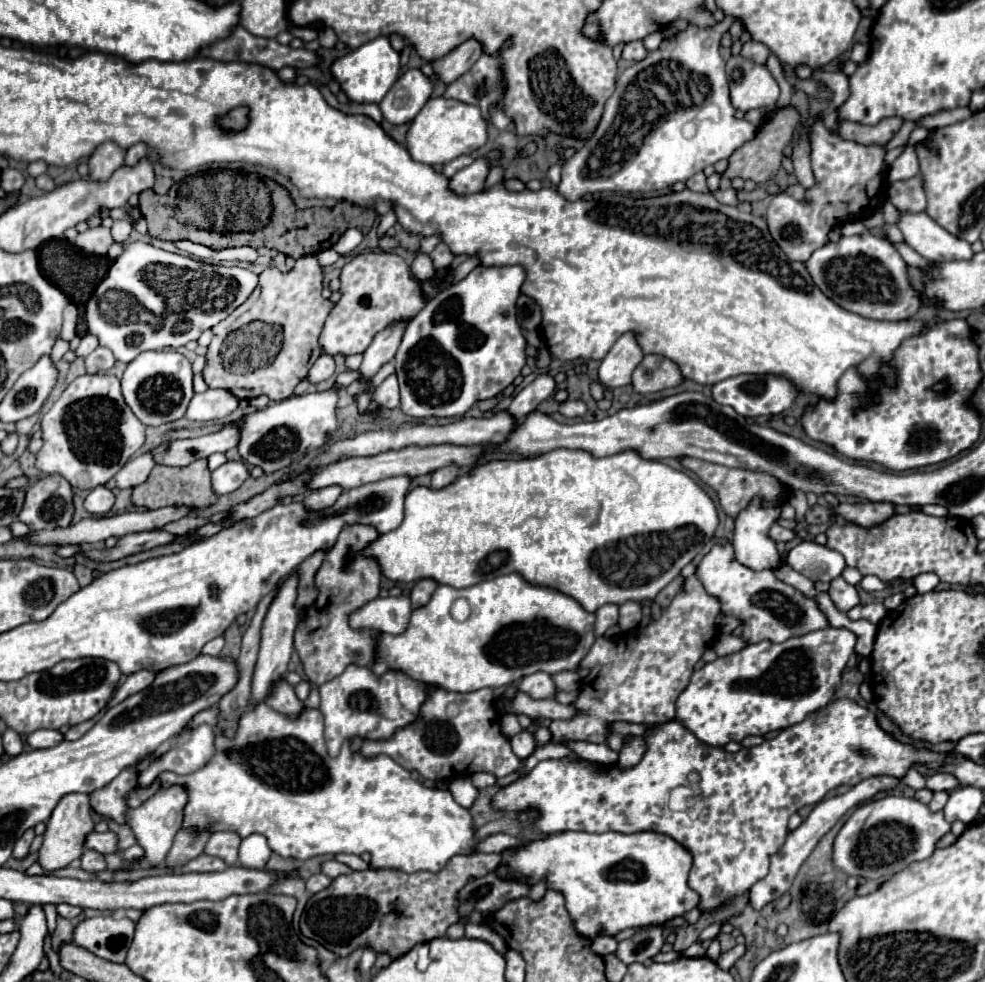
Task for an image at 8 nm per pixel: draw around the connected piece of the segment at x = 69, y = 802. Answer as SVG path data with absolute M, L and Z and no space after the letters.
M70 793L70 795L64 795L56 809L52 811L50 819L48 819L48 827L46 827L46 833L44 833L44 843L40 847L40 857L38 857L38 863L48 871L56 871L56 869L62 869L66 865L70 865L74 859L78 859L84 851L82 843L84 843L84 837L94 829L94 821L90 817L90 801L88 801L88 795L86 793Z

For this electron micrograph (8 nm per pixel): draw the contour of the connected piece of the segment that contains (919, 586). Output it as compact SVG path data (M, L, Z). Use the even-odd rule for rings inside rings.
M920 573L914 579L908 579L906 583L912 583L918 593L928 593L928 591L932 591L940 583L940 579L934 573Z

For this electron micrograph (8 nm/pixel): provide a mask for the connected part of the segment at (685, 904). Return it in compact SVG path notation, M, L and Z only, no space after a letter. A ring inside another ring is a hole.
M562 831L548 835L544 839L528 841L520 847L510 847L502 851L502 861L496 865L494 873L500 879L520 879L528 885L546 881L546 887L558 891L566 899L566 909L570 913L572 925L578 935L594 939L596 935L616 937L620 931L630 927L642 927L652 923L664 923L698 905L698 893L688 887L688 871L692 867L690 853L676 843L672 837L638 831L632 835L624 833L582 833L582 831Z

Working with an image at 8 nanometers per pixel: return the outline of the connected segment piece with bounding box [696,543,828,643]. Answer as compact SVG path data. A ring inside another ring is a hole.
M714 543L712 549L702 557L696 569L696 577L702 581L704 589L710 595L716 595L722 601L722 611L726 615L736 615L742 619L742 625L744 625L742 635L746 635L750 643L758 643L764 639L774 643L784 643L794 635L804 635L804 633L828 627L824 613L816 607L812 599L804 597L792 585L786 585L784 581L780 581L770 569L752 571L750 567L738 563L730 543L726 545ZM756 595L758 595L758 605L754 605Z

